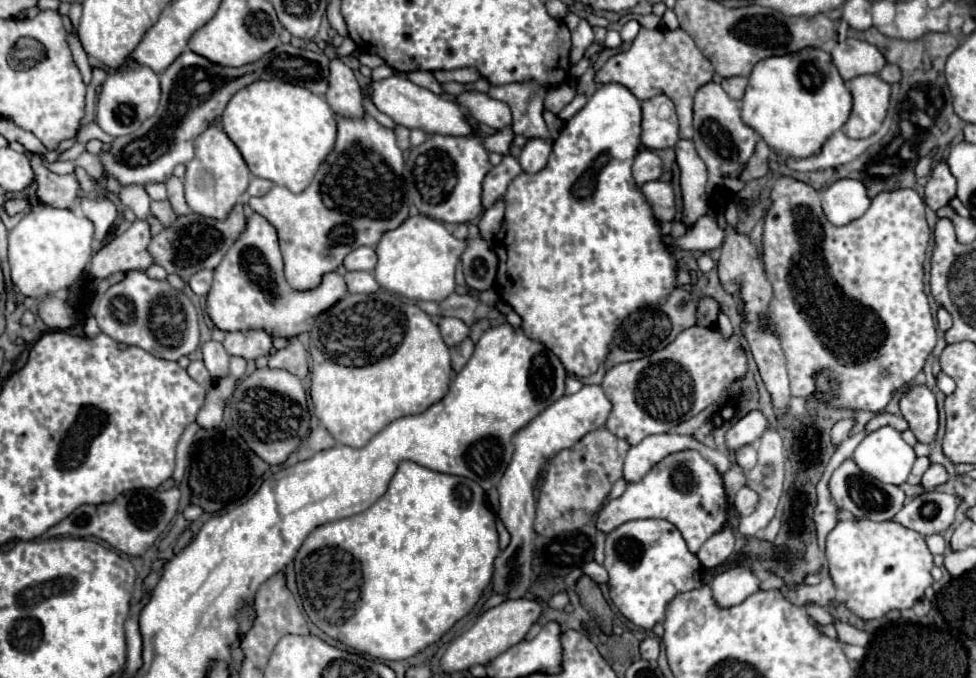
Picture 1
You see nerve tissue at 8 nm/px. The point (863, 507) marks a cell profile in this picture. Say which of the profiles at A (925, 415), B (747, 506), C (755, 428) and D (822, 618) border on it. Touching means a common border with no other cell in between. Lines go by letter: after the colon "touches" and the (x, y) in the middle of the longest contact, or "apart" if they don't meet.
A: apart
B: apart
C: apart
D: apart

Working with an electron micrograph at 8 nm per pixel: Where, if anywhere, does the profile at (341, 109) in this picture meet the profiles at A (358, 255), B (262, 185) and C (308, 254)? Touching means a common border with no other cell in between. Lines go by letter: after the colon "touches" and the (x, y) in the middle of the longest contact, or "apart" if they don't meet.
A: apart
B: apart
C: touches (350, 117)

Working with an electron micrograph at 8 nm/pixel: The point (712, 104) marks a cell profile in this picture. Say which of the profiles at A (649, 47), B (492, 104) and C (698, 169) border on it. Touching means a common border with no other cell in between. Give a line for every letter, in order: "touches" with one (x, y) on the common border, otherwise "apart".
A: touches (693, 104)
B: apart
C: touches (698, 155)

